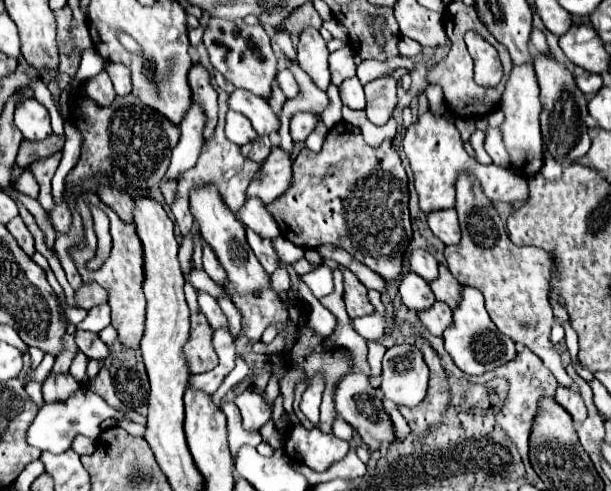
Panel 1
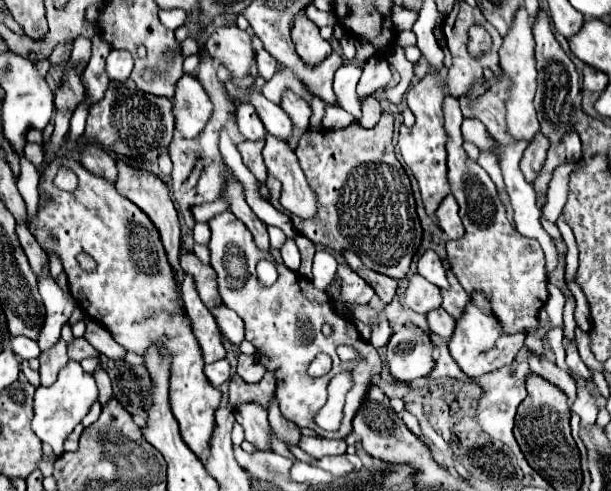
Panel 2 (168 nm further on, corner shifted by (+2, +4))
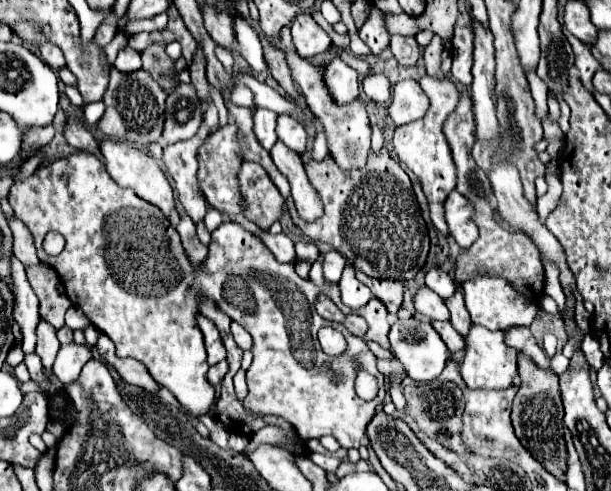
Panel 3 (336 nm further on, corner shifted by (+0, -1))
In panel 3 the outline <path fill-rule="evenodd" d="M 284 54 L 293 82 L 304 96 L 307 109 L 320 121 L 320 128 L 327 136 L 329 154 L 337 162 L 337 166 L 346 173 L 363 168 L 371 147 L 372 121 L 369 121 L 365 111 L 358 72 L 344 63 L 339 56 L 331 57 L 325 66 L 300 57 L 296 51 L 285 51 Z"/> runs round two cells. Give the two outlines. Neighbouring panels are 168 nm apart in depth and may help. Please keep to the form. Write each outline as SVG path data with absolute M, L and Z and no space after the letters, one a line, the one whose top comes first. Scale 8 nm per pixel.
M285 51L284 54L287 66L291 70L293 82L298 86L300 94L304 96L307 109L312 111L313 115L320 121L320 128L327 136L329 154L337 162L337 166L341 167L341 170L345 170L346 173L350 170L363 168L366 165L366 159L368 159L372 134L372 121L369 121L367 111L365 111L365 103L363 103L365 99L361 96L347 104L334 102L324 83L325 65L308 61L306 58L300 57L296 51L291 51L291 53Z
M339 56L331 57L325 68L325 85L334 102L347 104L362 96L358 72Z

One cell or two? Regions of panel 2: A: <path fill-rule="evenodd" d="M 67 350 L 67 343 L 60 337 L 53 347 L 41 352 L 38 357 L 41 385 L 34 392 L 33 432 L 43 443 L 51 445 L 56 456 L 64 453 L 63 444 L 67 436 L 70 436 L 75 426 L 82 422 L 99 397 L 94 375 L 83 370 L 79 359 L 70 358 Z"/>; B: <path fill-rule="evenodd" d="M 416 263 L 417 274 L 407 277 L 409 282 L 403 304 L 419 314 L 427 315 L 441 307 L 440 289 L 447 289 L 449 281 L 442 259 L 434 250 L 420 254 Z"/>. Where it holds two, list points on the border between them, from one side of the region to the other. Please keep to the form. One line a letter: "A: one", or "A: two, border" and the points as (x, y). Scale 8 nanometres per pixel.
A: two, border (71, 358), (58, 372), (54, 382), (50, 385), (41, 385)
B: two, border (417, 273), (429, 281), (440, 288)

